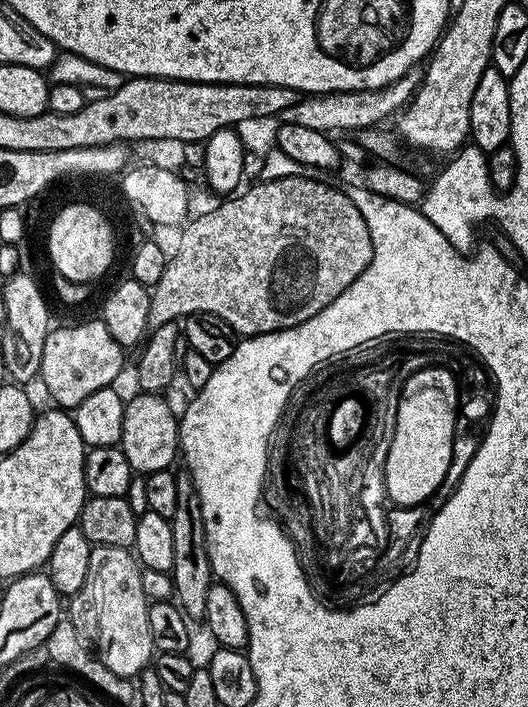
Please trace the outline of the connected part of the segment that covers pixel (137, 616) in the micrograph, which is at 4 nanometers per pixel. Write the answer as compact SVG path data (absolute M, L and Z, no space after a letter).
M96 546L90 554L90 574L86 574L86 586L71 597L70 619L79 635L88 632L87 643L115 676L136 678L154 660L149 603L142 590L142 565L135 555L127 548Z

